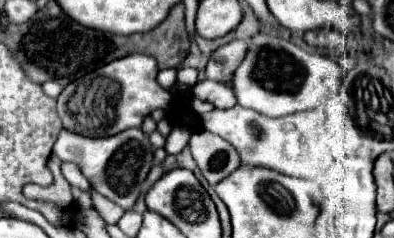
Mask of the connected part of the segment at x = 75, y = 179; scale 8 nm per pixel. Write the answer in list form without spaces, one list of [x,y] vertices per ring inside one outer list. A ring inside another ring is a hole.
[[[66,165],[61,166],[64,178],[66,178],[72,186],[78,186],[78,188],[82,188],[82,190],[86,190],[86,192],[88,192],[88,190],[90,190],[90,182],[84,178],[84,175],[81,173],[79,168],[76,165],[67,166],[70,167],[67,168]]]

